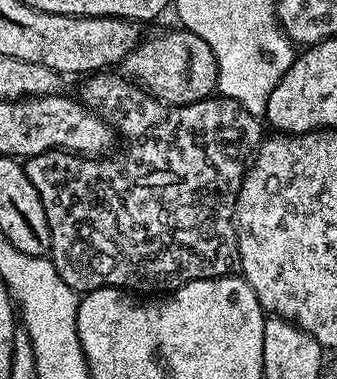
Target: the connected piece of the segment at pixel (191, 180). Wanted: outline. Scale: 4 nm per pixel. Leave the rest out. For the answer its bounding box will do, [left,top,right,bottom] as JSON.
[23,70,262,294]

